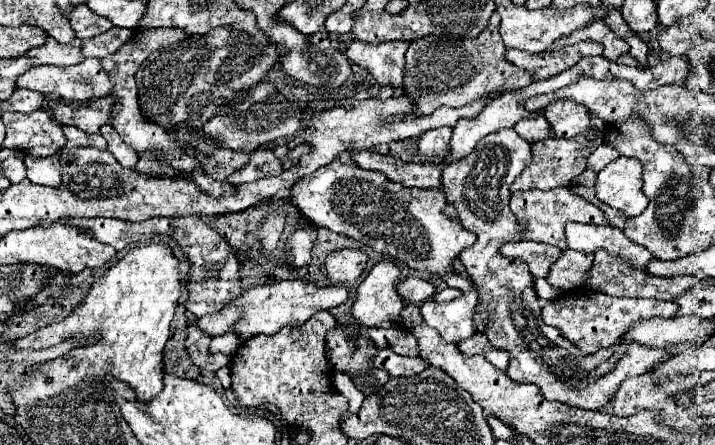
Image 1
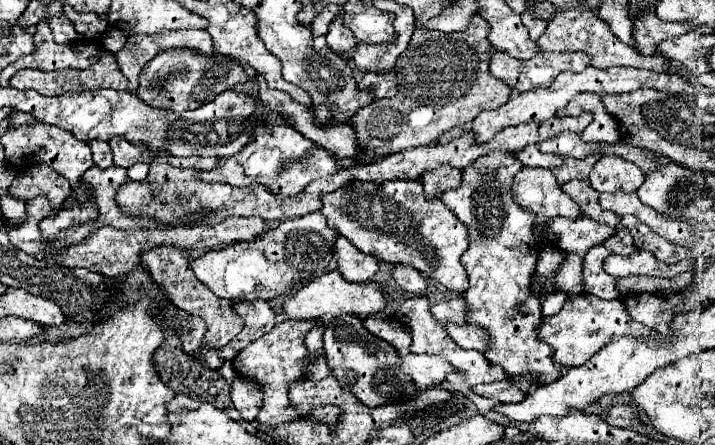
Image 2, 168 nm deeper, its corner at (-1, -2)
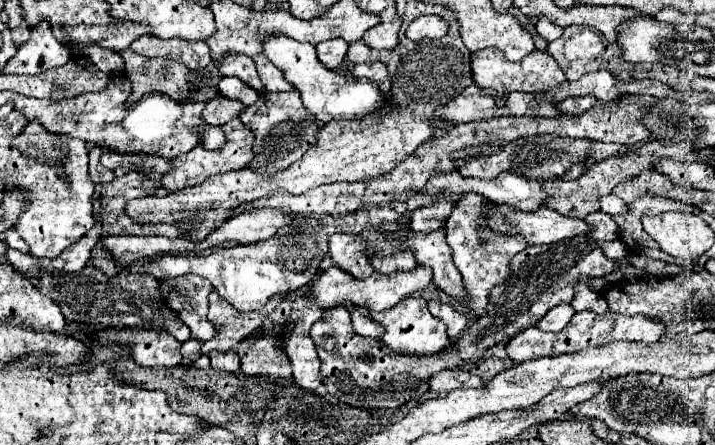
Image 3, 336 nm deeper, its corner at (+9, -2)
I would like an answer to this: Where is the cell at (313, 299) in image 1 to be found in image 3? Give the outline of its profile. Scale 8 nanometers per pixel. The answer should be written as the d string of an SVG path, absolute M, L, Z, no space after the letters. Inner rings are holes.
M330 267L312 283L310 301L316 303L320 309L332 309L338 305L346 305L346 307L362 307L368 311L386 311L394 307L400 299L426 289L430 283L432 283L432 273L426 267L416 267L410 273L404 273L404 271L398 271L392 275L372 273L368 279L362 279L362 281L354 281L354 277L350 277L348 273L342 273L342 269L338 267Z

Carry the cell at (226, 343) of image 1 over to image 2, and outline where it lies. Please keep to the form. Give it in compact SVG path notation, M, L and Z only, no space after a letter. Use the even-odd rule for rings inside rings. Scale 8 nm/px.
M160 245L150 249L148 253L144 253L144 265L150 271L152 279L166 291L168 299L184 309L190 315L196 315L200 319L204 319L206 323L206 335L204 335L204 345L208 345L210 349L220 349L224 345L228 345L240 331L242 331L242 319L234 313L234 303L226 301L226 299L218 299L204 283L200 283L194 275L194 271L190 269L188 257L184 249L178 247L168 247L168 245Z

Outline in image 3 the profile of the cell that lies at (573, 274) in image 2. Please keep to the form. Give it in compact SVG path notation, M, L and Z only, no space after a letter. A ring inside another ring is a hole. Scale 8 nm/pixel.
M578 281L578 285L574 285L574 299L570 305L574 307L574 311L584 311L584 309L590 309L594 313L606 313L608 311L606 301L582 281Z

